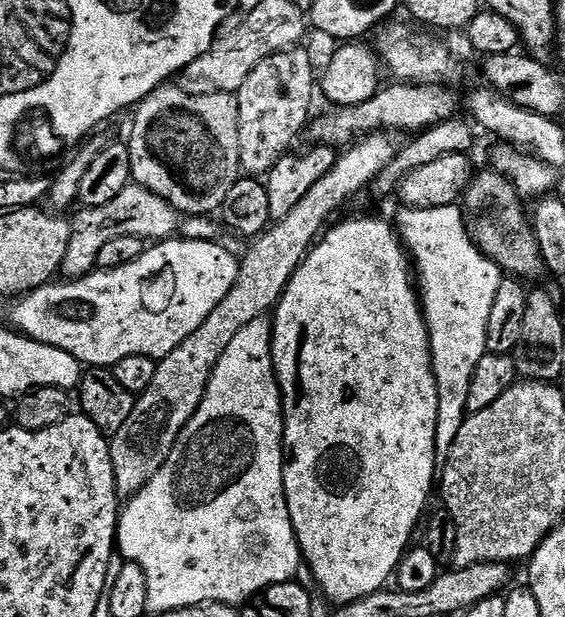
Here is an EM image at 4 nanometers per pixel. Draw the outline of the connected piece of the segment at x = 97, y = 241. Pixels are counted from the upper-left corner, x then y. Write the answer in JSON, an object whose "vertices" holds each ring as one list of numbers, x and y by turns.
{"vertices":[[130,184,126,190,119,192,115,200,108,204,90,206,80,211,77,222,72,223,73,236,68,244,67,256,63,260,60,273,66,279,85,278,98,269,99,252,111,240,119,240,119,236,139,236,146,240,168,240,178,233,178,211,171,203,155,196,142,186]]}

